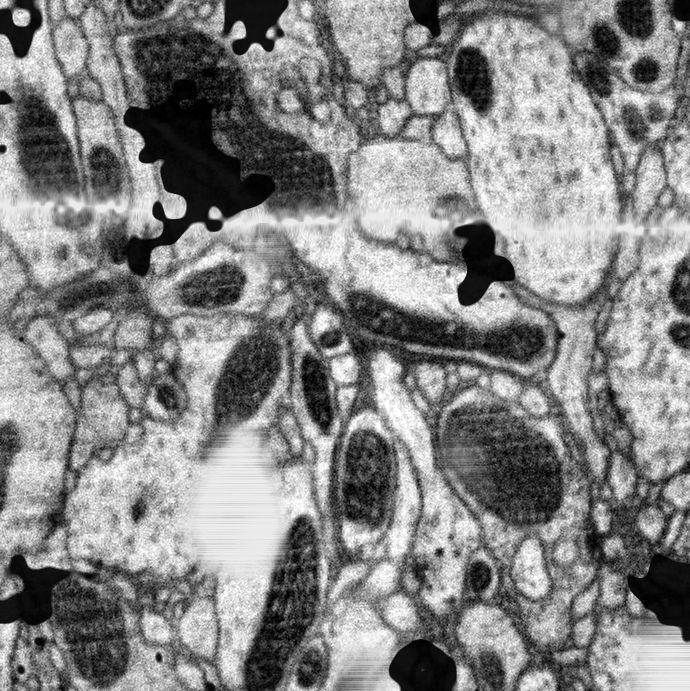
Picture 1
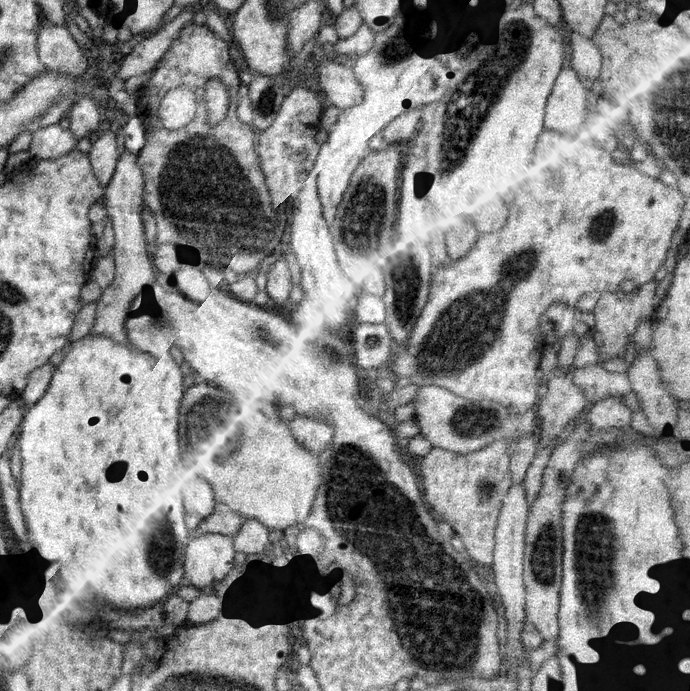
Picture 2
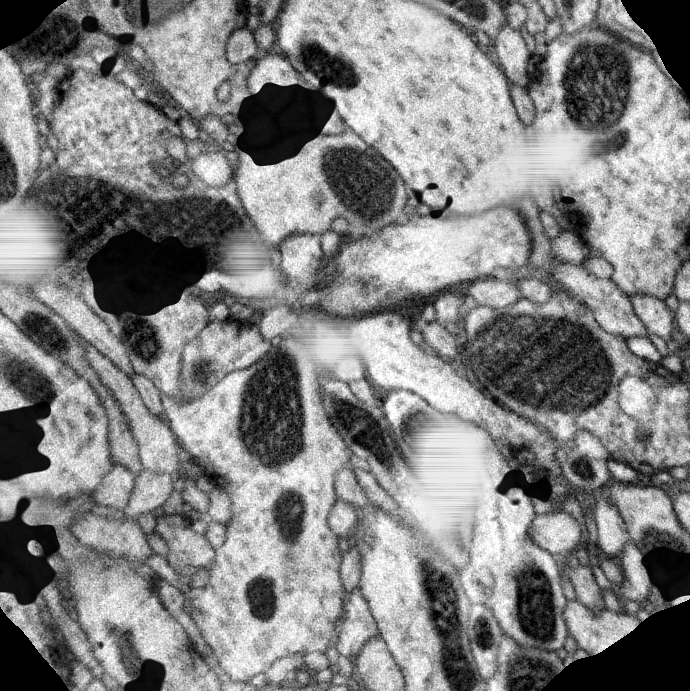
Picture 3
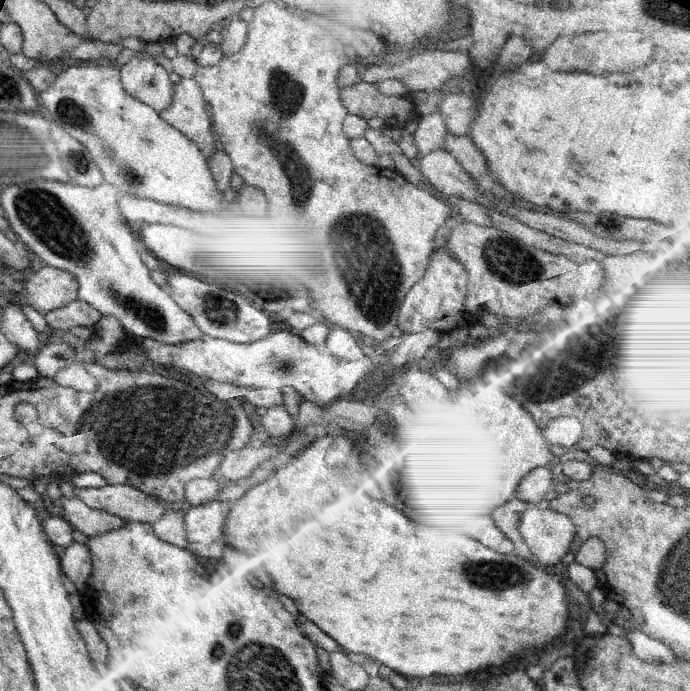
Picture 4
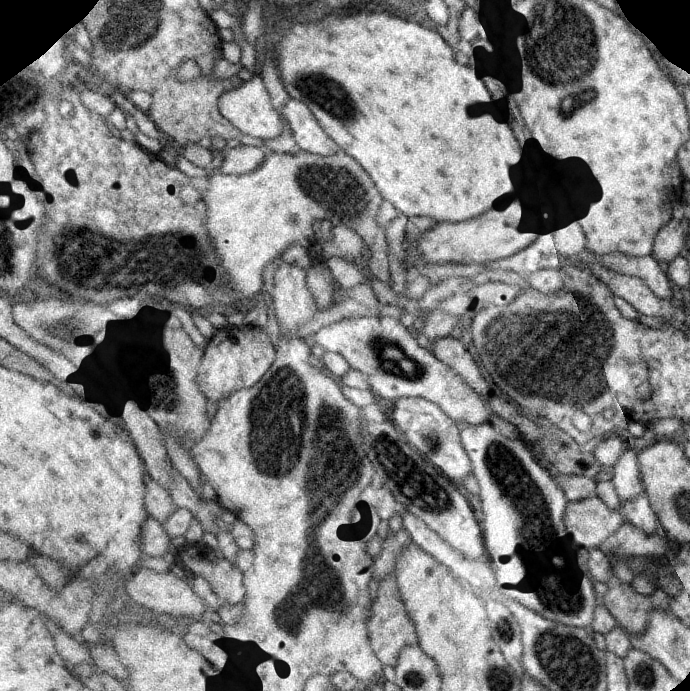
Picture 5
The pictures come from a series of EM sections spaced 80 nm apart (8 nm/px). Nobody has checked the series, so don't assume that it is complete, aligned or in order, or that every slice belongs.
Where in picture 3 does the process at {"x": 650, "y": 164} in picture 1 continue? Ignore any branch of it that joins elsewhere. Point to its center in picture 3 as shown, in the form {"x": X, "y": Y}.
{"x": 511, "y": 46}

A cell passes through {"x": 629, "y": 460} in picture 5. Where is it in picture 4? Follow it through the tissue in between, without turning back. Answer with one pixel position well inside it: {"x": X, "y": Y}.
{"x": 16, "y": 329}

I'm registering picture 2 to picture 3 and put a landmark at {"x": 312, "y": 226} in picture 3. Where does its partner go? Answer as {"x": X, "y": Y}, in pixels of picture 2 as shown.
{"x": 290, "y": 435}

